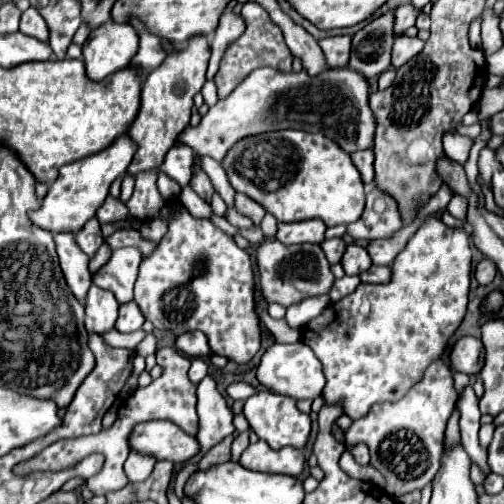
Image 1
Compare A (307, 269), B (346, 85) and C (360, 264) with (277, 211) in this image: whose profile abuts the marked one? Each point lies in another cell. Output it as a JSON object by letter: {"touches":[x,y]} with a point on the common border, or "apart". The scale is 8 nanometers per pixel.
{"A":"apart","B":{"touches":[289,129]},"C":"apart"}

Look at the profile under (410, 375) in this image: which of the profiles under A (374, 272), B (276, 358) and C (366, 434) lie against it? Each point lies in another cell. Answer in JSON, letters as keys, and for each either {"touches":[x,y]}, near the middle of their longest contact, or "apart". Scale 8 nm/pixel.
{"A":{"touches":[380,283]},"B":{"touches":[318,360]},"C":{"touches":[404,395]}}

